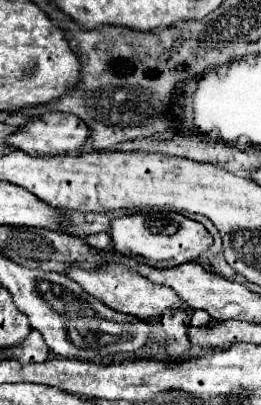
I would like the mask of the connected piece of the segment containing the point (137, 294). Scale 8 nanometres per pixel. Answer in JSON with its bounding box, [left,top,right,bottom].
[66,263,190,319]

